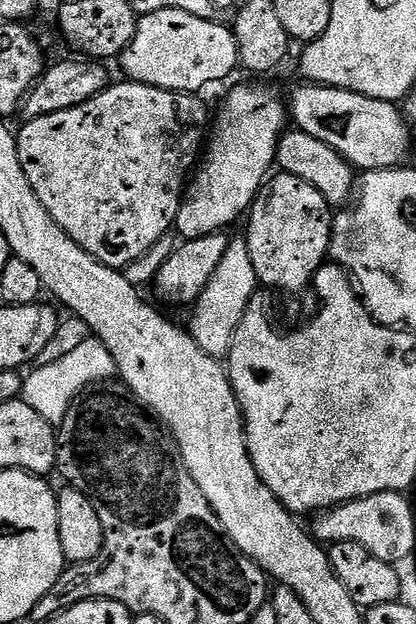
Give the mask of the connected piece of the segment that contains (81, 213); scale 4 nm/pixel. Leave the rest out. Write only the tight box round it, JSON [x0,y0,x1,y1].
[16,80,210,271]

